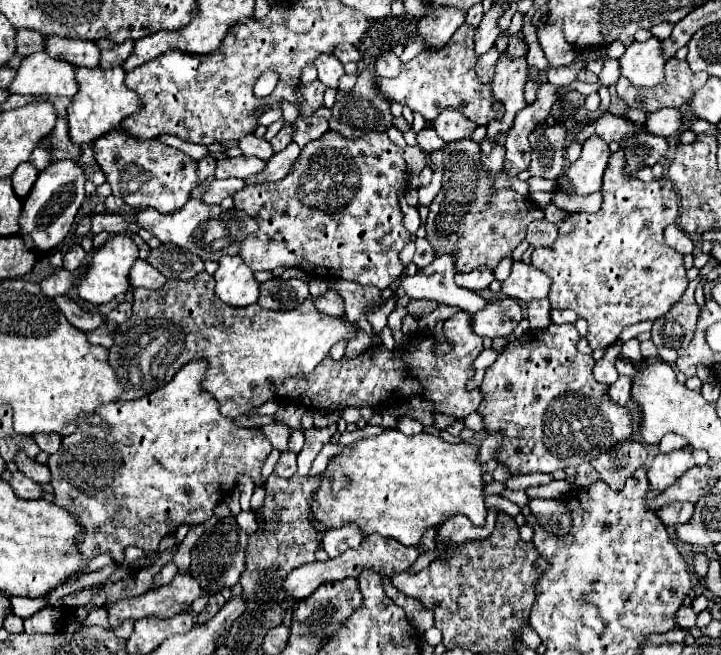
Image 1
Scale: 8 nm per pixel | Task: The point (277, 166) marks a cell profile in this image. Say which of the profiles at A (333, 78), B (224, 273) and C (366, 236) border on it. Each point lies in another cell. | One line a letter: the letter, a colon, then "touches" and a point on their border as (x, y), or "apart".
A: apart
B: apart
C: touches (278, 179)

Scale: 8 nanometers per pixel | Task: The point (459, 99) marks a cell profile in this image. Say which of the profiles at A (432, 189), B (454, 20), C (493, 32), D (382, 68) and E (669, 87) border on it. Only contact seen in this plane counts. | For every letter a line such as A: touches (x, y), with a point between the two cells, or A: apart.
A: apart
B: touches (447, 40)
C: touches (474, 42)
D: touches (393, 76)
E: apart

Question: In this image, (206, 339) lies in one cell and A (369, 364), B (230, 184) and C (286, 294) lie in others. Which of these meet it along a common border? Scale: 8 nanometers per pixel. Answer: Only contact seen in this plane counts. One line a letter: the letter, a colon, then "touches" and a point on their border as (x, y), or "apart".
A: touches (298, 375)
B: apart
C: touches (281, 310)

